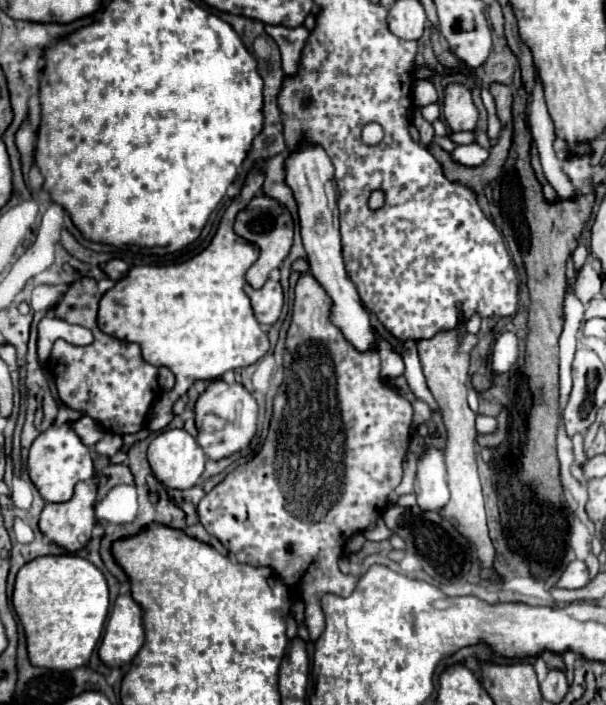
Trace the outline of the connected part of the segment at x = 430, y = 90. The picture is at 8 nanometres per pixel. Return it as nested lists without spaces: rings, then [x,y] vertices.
[[[418,80],[414,86],[414,104],[418,108],[422,108],[428,104],[434,104],[436,100],[438,100],[438,94],[436,94],[434,86],[428,80]]]

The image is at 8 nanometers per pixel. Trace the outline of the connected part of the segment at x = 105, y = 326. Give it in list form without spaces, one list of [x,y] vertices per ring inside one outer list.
[[[254,164],[252,170],[246,176],[242,192],[226,208],[226,212],[224,212],[224,216],[220,220],[220,226],[218,226],[210,246],[204,248],[198,256],[194,256],[194,258],[190,258],[190,260],[186,260],[182,264],[172,264],[172,266],[134,266],[100,300],[98,328],[102,332],[106,332],[108,336],[116,338],[116,306],[118,306],[118,340],[140,344],[142,356],[144,356],[144,360],[148,364],[154,364],[158,368],[166,366],[176,376],[176,386],[170,392],[166,392],[152,406],[152,410],[148,414],[148,424],[146,426],[152,432],[160,432],[160,430],[164,430],[166,424],[170,424],[170,420],[174,418],[174,414],[172,414],[174,402],[180,396],[184,396],[188,392],[188,388],[196,380],[216,380],[228,370],[250,366],[256,360],[260,360],[270,348],[266,332],[260,328],[258,320],[254,318],[254,312],[252,312],[252,306],[250,306],[250,298],[242,290],[244,284],[246,284],[244,274],[258,258],[258,246],[246,242],[244,238],[240,238],[232,230],[234,216],[242,208],[246,208],[246,204],[254,198],[256,190],[262,188],[262,182],[264,182],[264,168],[262,168],[262,164]]]

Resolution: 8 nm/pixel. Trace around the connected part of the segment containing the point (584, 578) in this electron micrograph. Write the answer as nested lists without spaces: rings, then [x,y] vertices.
[[[578,560],[578,568],[570,566],[558,586],[562,586],[562,588],[582,588],[582,586],[588,584],[588,578],[590,578],[590,574],[588,574],[586,564]]]

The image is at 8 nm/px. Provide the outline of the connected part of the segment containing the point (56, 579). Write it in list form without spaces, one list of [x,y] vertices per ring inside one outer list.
[[[76,554],[42,556],[24,564],[16,574],[12,606],[24,626],[30,662],[58,672],[86,664],[102,636],[108,604],[108,584],[102,572]]]

